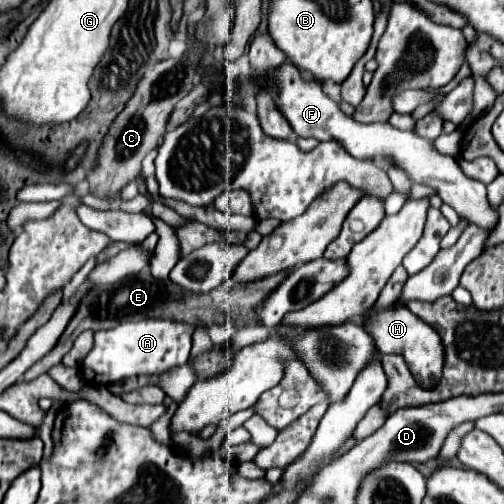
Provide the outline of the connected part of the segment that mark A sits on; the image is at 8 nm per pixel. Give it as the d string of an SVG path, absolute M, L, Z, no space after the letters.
M142 320L96 332L94 348L82 362L82 376L88 384L108 386L108 382L170 372L188 362L192 334L194 328L186 328L186 324L174 324L174 320Z

